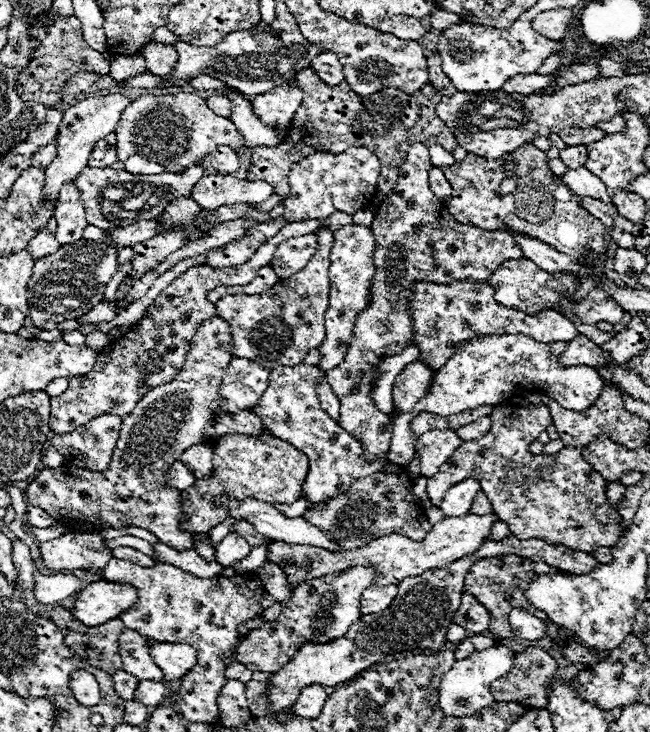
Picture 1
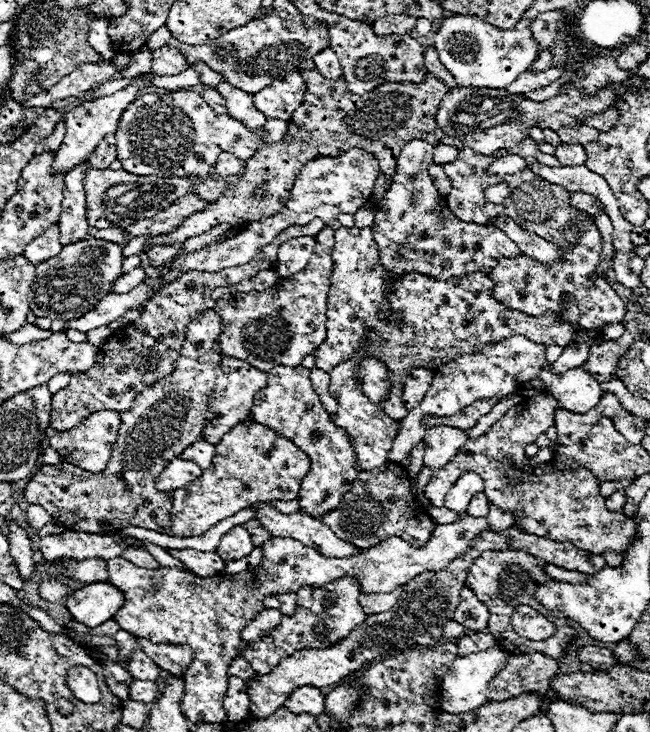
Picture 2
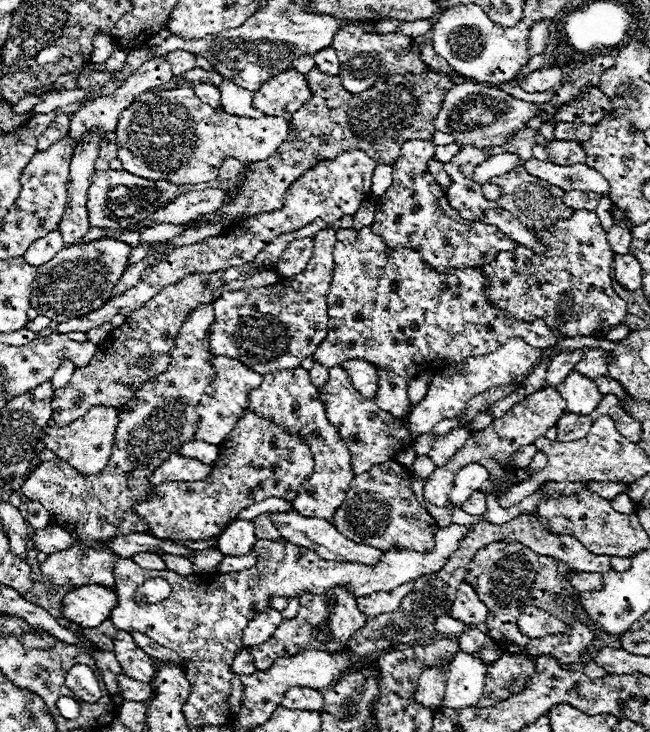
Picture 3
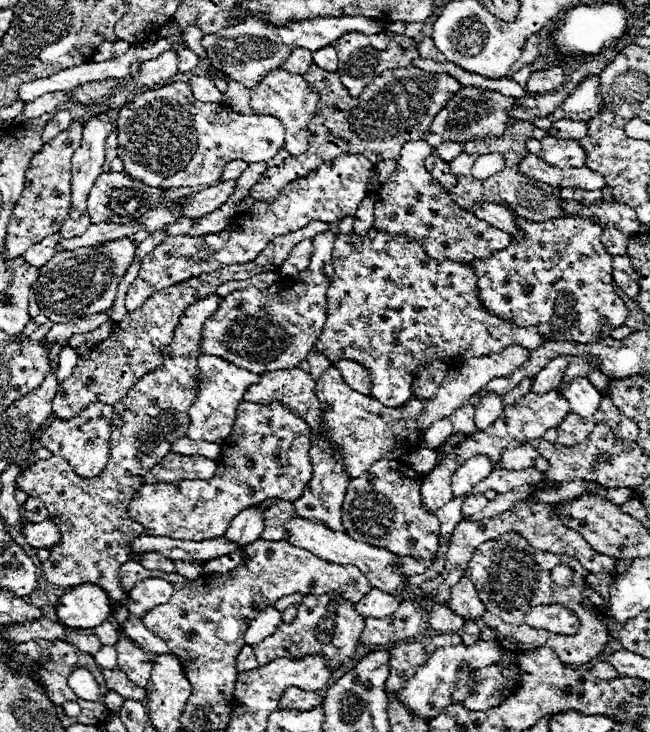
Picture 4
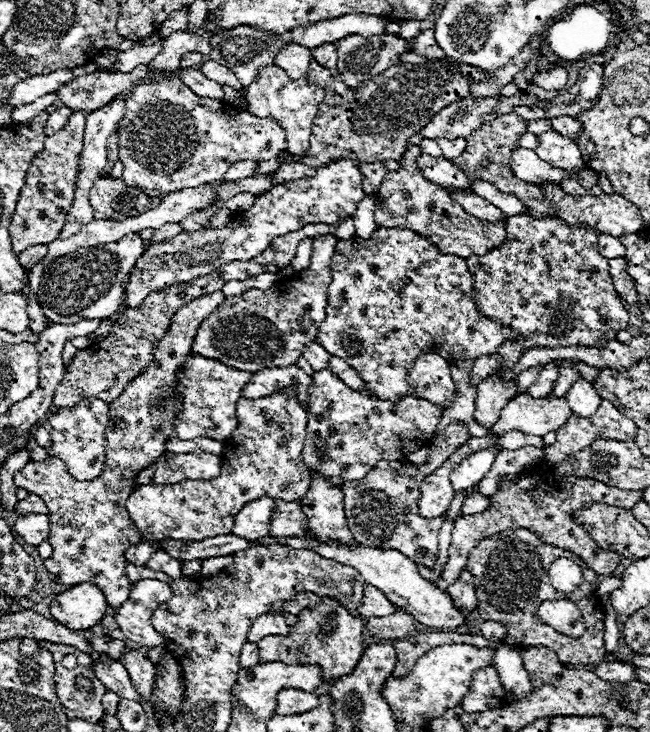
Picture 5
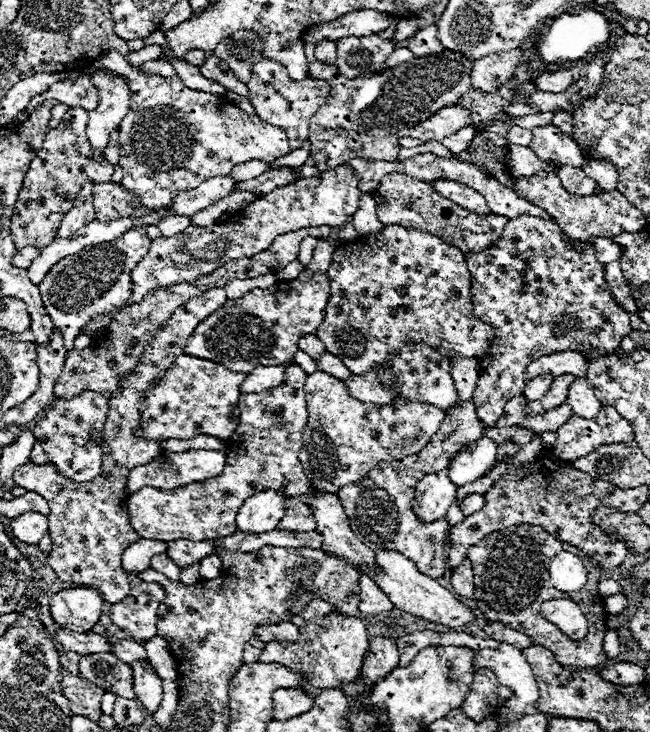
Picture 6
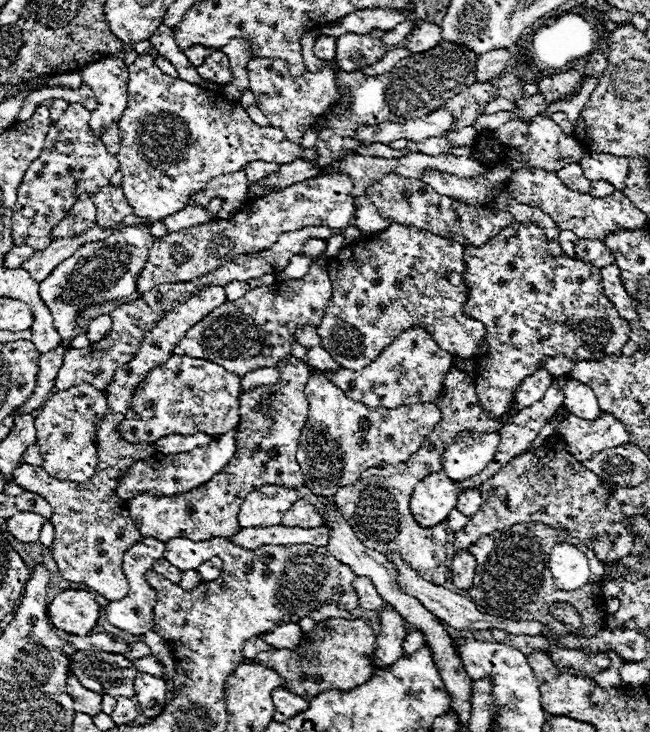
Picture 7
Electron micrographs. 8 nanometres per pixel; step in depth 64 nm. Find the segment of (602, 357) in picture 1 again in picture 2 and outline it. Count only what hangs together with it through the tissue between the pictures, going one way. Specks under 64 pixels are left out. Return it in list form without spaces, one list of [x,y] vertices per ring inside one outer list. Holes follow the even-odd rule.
[[[568,344],[564,348],[564,352],[560,354],[560,358],[552,364],[554,374],[560,374],[562,376],[570,368],[576,368],[576,366],[584,364],[588,360],[588,352],[590,352],[590,346],[588,344]]]

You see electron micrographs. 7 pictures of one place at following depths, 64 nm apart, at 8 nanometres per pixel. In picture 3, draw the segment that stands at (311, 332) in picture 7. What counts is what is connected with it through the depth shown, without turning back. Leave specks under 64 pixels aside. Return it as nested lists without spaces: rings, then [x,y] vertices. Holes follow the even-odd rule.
[[[314,360],[312,370],[308,370],[308,372],[310,372],[310,380],[312,380],[312,384],[316,388],[320,388],[320,386],[326,384],[326,380],[328,380],[328,368],[324,368],[322,364],[318,364],[318,360]]]

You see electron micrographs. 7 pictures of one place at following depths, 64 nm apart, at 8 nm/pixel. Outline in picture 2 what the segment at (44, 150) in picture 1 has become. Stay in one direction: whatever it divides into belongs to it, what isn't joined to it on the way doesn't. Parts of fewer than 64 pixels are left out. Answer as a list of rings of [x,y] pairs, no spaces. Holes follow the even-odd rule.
[[[60,120],[60,122],[54,126],[54,132],[52,132],[50,136],[46,136],[46,140],[40,140],[40,142],[38,142],[36,154],[42,154],[44,150],[56,152],[58,146],[62,144],[62,140],[64,140],[64,134],[66,134],[66,126],[64,126],[64,120]]]

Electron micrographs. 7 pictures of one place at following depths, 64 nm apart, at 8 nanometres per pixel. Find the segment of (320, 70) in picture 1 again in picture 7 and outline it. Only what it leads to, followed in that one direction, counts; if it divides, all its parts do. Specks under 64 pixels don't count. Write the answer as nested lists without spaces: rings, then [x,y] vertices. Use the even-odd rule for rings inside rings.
[[[318,36],[316,42],[314,42],[314,54],[320,60],[334,60],[334,56],[336,56],[336,38]]]

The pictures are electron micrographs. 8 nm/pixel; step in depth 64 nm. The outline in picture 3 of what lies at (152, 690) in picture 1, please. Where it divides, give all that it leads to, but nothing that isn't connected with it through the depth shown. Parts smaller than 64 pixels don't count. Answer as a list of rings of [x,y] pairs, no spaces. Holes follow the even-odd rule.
[[[118,676],[118,688],[120,688],[120,696],[124,700],[134,700],[134,702],[148,702],[152,698],[152,688],[150,684],[142,684],[136,682],[128,676]]]

